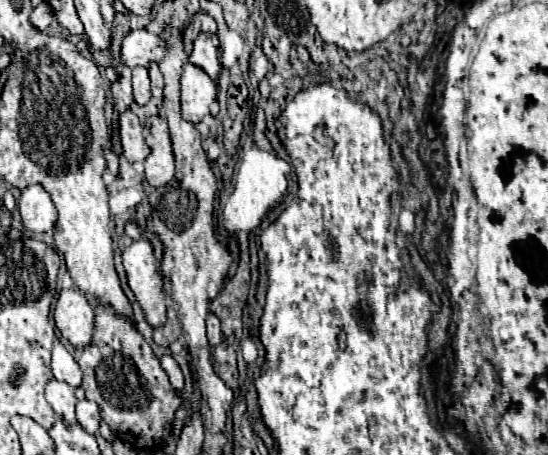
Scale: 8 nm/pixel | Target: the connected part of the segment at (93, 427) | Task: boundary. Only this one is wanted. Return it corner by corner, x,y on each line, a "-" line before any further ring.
82,400
76,404
76,420
84,426
86,432
98,434
98,424
100,424
100,410
96,402

